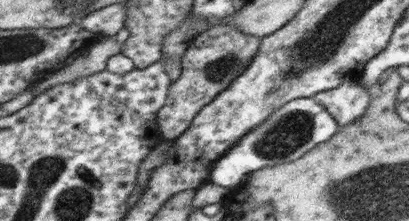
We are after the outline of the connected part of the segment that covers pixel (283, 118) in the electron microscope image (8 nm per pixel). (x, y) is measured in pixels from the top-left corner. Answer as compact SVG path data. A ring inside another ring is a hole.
M314 97L289 101L274 114L269 115L261 124L252 128L213 166L211 183L234 188L241 183L245 175L251 176L266 166L277 166L303 157L308 150L333 137L339 127L327 109L315 102Z

